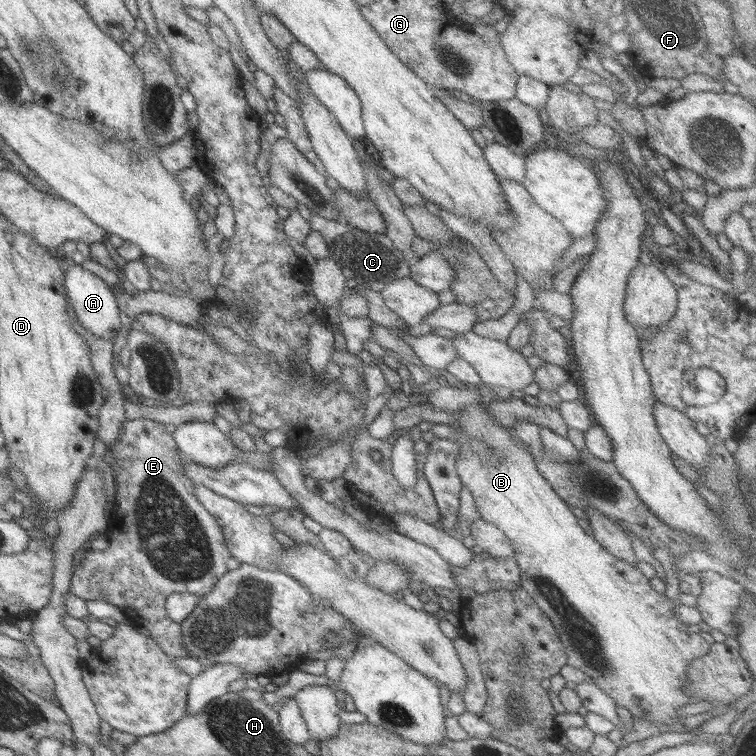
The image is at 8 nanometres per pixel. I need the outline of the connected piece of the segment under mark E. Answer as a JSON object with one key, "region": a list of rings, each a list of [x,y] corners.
{"region":[[[148,418],[125,419],[121,424],[117,440],[106,452],[113,457],[115,465],[115,502],[113,516],[119,524],[106,524],[103,533],[107,536],[107,547],[100,551],[85,548],[76,558],[72,568],[69,593],[81,600],[106,600],[119,608],[124,616],[131,610],[141,618],[141,626],[149,632],[149,638],[168,656],[185,657],[182,649],[180,624],[171,620],[165,612],[164,600],[173,592],[187,592],[203,596],[211,591],[215,582],[231,564],[220,526],[193,496],[193,487],[183,475],[183,464],[175,442],[164,430],[164,425]]]}

